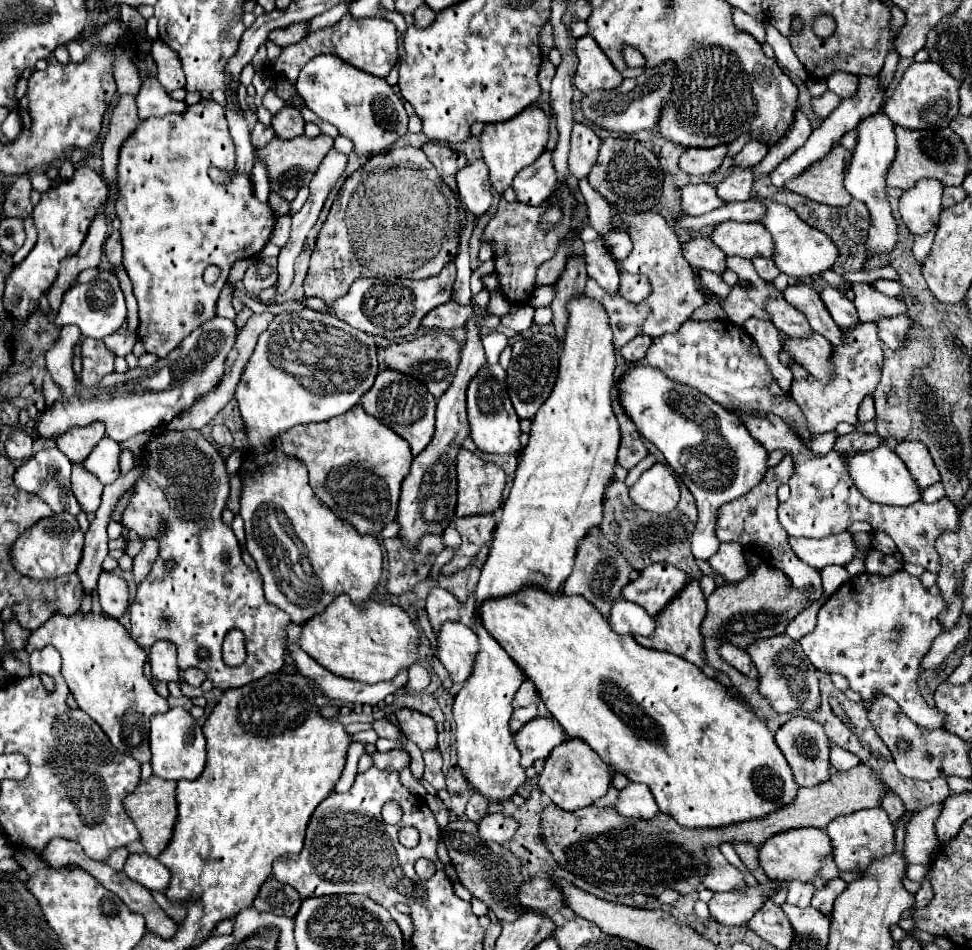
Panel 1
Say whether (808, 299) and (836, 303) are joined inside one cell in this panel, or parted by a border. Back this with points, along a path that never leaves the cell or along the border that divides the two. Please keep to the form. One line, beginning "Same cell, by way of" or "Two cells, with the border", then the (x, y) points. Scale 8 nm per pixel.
Two cells, with the border (820, 294), (821, 300), (823, 300), (825, 306), (827, 307), (827, 310), (831, 313), (832, 319), (835, 320), (835, 322), (843, 329)

